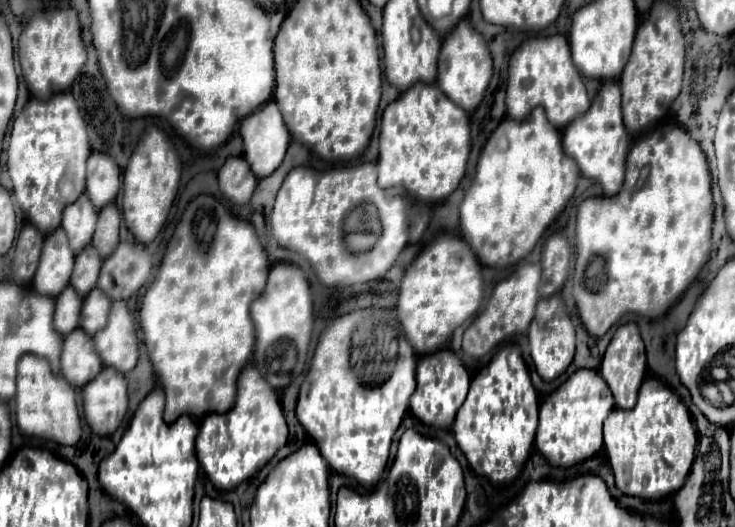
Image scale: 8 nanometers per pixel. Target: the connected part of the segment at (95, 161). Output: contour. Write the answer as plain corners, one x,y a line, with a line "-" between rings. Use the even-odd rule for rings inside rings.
91,153
87,161
87,195
95,209
103,209
115,201
121,187
121,171
113,157
105,153

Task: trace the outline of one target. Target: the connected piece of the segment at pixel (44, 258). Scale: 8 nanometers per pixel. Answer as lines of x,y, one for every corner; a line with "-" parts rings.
59,227
49,233
43,243
39,269
33,279
33,289
47,297
57,297
65,285
69,285
69,277
73,271
75,253
69,249
67,235

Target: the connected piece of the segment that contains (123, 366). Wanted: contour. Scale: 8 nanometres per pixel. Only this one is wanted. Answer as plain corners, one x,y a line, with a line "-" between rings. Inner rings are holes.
113,301
107,327
93,337
97,353
105,367
113,367
119,373
129,373
139,359
139,339
135,321
129,315
125,301

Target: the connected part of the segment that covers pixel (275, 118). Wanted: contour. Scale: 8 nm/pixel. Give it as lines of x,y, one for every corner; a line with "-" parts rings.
269,101
263,107
259,107
253,115
243,119
239,125
239,133
243,137
243,147
245,147
243,157
245,157
245,161
249,161
249,167
253,169
253,173
257,173
257,179
273,175
277,171
277,167
283,163
285,151
287,151
289,141
291,141
289,131
283,123
283,117
277,109
277,103

